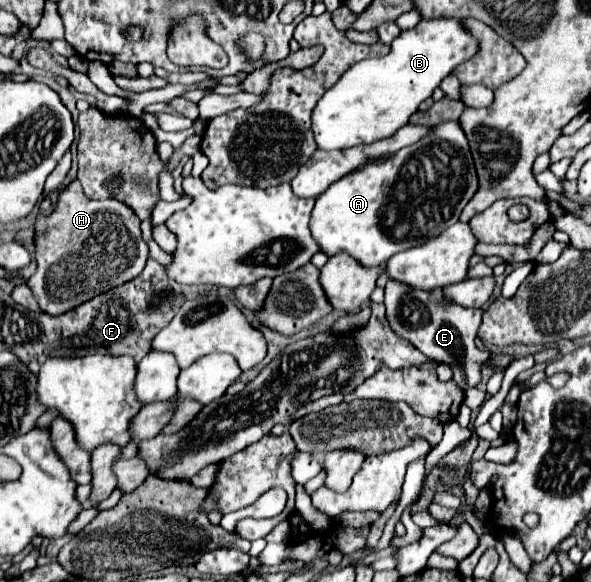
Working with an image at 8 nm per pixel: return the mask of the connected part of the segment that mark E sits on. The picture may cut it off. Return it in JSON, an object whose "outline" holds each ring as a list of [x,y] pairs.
{"outline":[[[387,280],[385,286],[385,308],[387,308],[387,322],[391,330],[413,344],[417,350],[421,350],[425,356],[445,362],[453,370],[453,380],[461,390],[473,388],[481,380],[481,368],[483,362],[489,360],[489,352],[481,352],[475,346],[477,330],[481,326],[481,308],[463,308],[455,302],[447,300],[443,294],[443,288],[439,290],[415,290],[409,286],[403,286],[401,282]]]}

